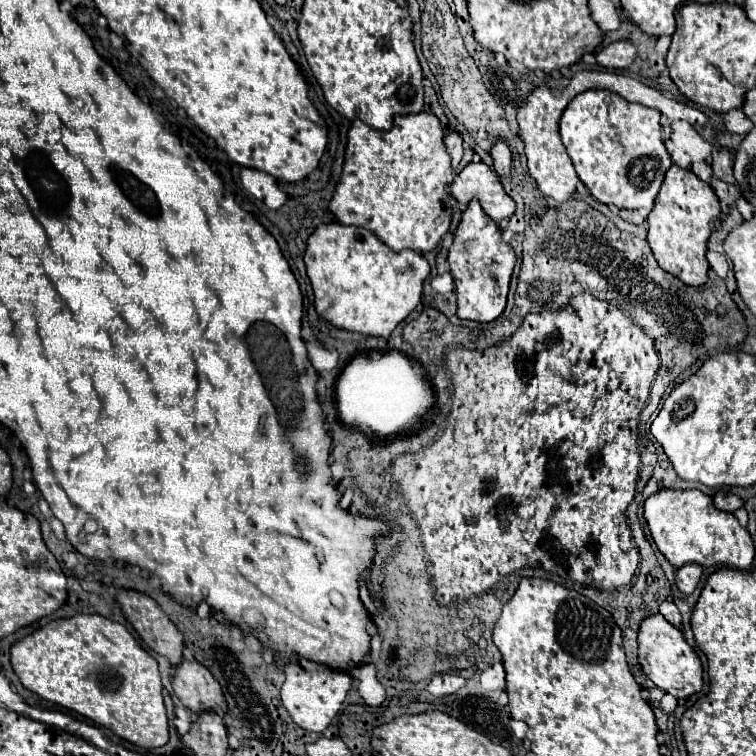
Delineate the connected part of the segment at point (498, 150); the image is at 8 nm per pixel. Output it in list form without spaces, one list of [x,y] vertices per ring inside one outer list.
[[[496,142],[490,150],[494,158],[494,170],[498,176],[510,176],[510,148],[506,142]]]

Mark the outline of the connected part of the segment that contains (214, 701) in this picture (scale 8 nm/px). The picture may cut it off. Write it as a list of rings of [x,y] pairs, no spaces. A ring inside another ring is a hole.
[[[184,660],[180,666],[176,666],[172,684],[180,702],[194,714],[216,712],[216,708],[220,708],[220,714],[226,714],[222,688],[202,664]]]

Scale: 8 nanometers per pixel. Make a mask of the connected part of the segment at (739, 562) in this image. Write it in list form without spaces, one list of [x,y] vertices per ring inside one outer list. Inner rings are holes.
[[[662,488],[644,502],[644,518],[656,548],[674,568],[688,562],[696,562],[700,566],[726,564],[740,570],[748,570],[752,566],[754,544],[748,530],[740,526],[734,514],[716,510],[712,498],[700,490]]]

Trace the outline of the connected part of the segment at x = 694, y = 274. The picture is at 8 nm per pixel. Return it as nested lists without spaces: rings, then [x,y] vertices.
[[[676,164],[666,172],[660,194],[656,196],[654,210],[648,216],[648,244],[662,270],[674,274],[688,286],[702,286],[708,280],[706,244],[712,234],[710,222],[720,218],[720,204],[714,190],[702,182],[694,172]]]

